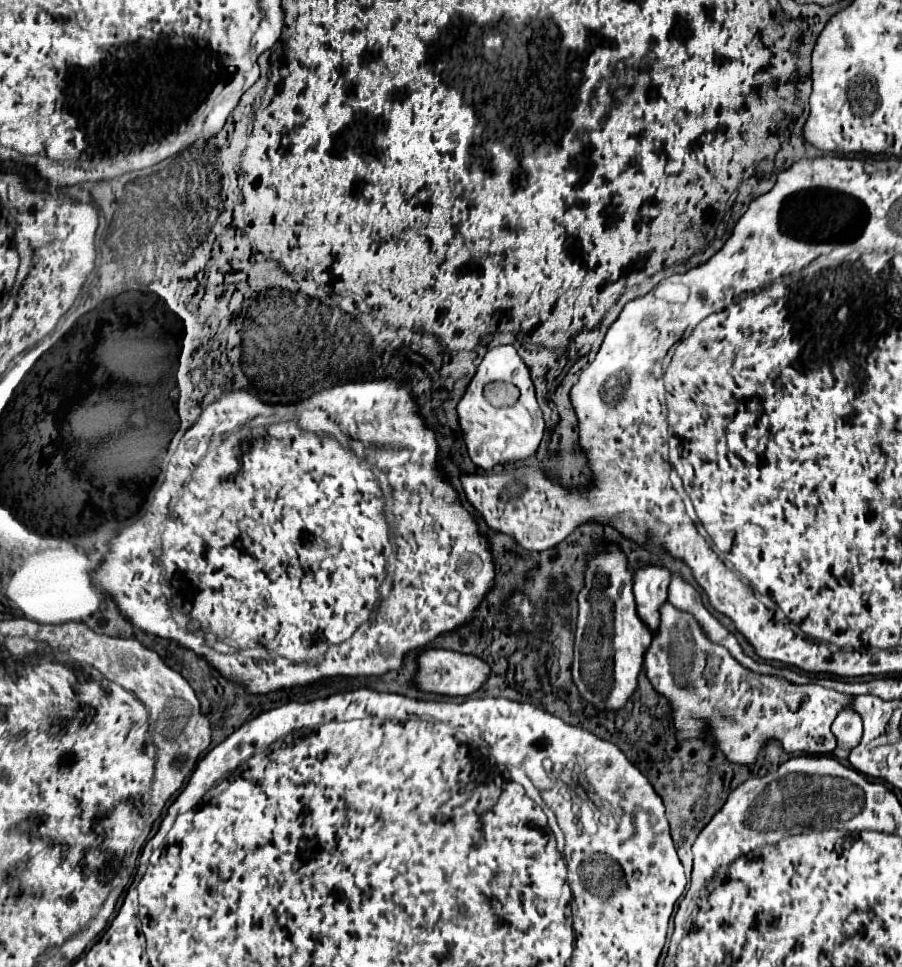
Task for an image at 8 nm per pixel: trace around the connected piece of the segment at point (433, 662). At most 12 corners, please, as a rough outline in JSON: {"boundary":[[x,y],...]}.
{"boundary":[[428,649],[420,655],[422,691],[472,695],[490,665],[480,657]]}

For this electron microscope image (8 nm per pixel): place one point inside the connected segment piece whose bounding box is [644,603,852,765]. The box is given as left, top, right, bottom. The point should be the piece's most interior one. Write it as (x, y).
(711, 694)

